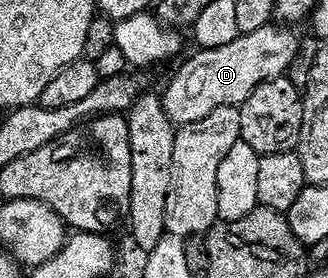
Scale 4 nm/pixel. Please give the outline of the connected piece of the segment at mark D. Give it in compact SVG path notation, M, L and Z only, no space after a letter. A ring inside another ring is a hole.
M269 25L249 35L239 35L230 45L222 45L222 49L197 50L196 56L181 65L180 72L162 91L170 121L182 128L224 106L239 108L258 85L287 76L289 67L301 54L300 43L292 31L295 30L284 25Z

